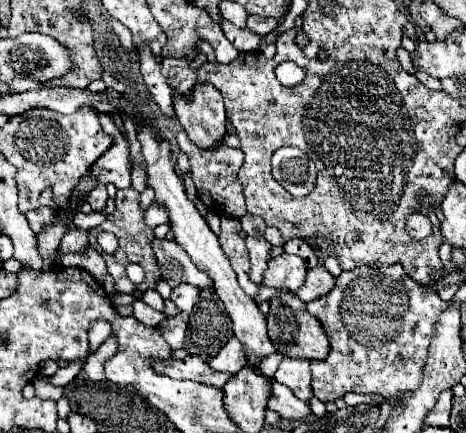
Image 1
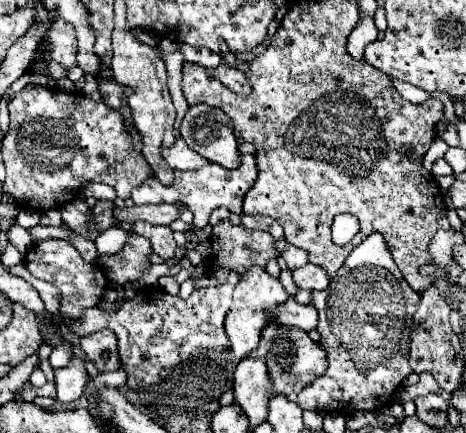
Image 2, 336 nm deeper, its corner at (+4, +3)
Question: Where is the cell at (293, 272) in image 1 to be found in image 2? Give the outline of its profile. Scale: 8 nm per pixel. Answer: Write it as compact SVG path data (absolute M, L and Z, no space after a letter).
M252 266L246 274L240 276L238 286L234 288L234 302L232 302L232 308L228 310L226 324L224 324L226 326L226 334L230 338L230 350L236 356L236 360L242 360L252 350L256 350L262 328L266 324L274 322L272 320L274 318L274 308L278 304L284 304L286 300L288 300L288 294L282 288L282 284L276 278L272 278L264 268Z

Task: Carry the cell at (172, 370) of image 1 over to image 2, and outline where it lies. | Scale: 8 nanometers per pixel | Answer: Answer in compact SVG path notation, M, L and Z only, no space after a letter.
M100 330L88 336L80 338L80 348L86 352L88 360L94 362L94 366L100 372L106 370L118 370L118 350L116 350L116 336L110 330Z

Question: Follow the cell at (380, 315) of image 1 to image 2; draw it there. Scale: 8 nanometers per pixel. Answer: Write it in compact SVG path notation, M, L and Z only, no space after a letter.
M370 234L350 252L330 286L314 292L314 308L320 316L316 330L328 356L328 370L300 392L298 406L350 416L360 410L380 410L390 402L402 380L412 372L408 364L412 328L408 308L418 308L418 304L418 292L404 282L384 238Z

